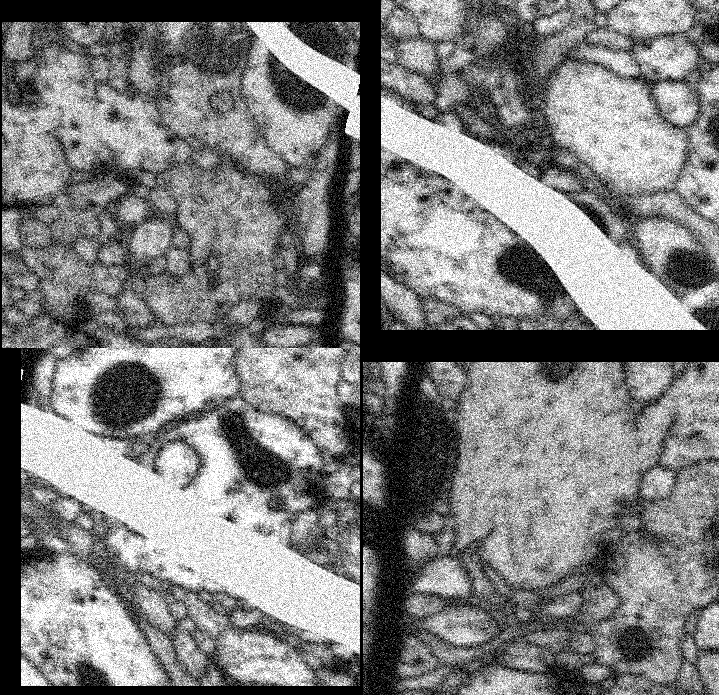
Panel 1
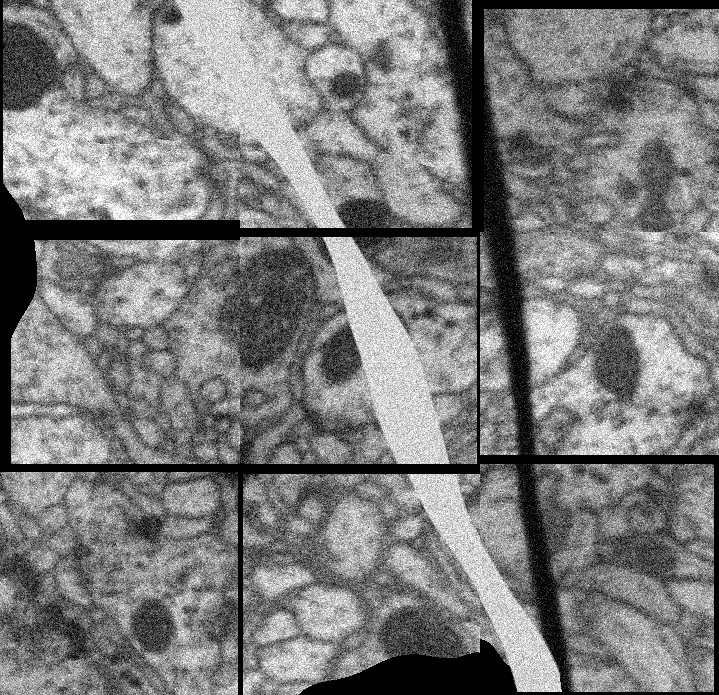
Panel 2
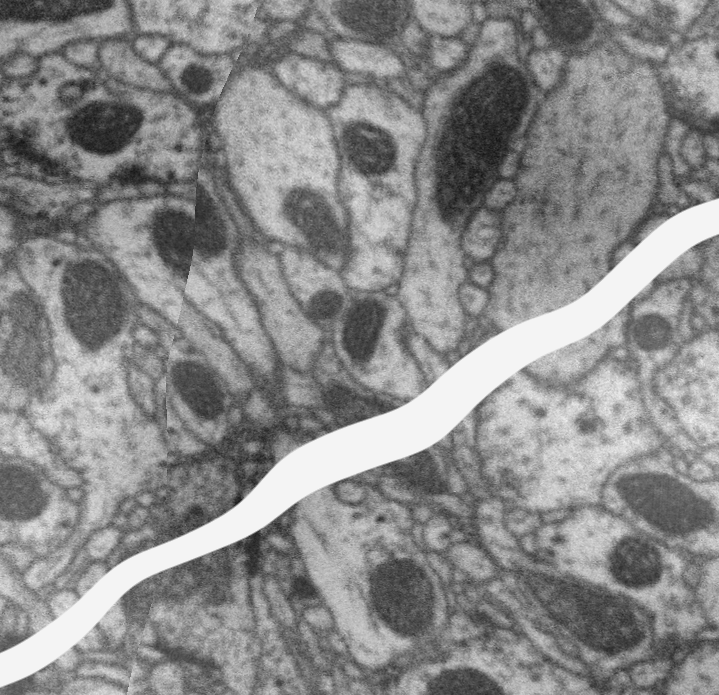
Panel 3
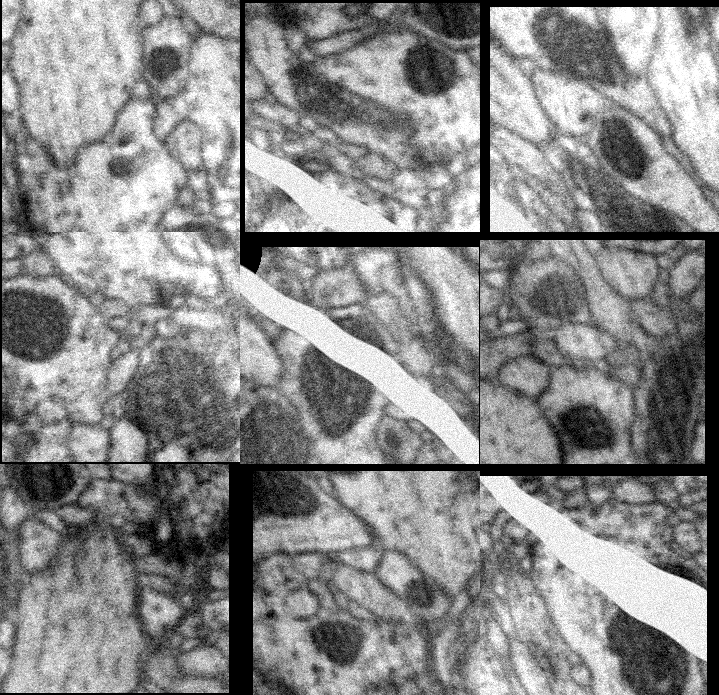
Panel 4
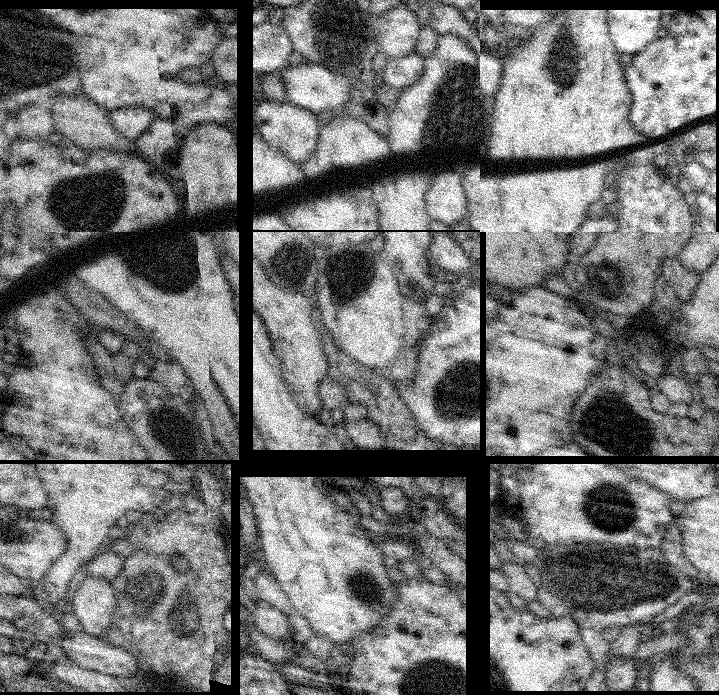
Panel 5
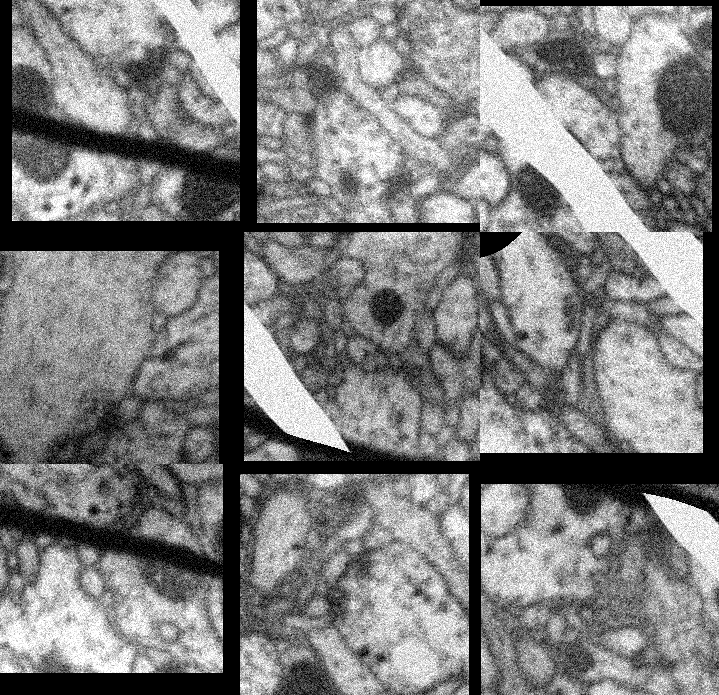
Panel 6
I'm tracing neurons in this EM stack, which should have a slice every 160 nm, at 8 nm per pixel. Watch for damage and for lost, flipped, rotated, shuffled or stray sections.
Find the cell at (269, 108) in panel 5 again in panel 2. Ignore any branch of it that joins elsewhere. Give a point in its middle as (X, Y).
(336, 69)

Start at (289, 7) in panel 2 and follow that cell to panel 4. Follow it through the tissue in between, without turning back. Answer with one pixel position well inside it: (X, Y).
(583, 342)

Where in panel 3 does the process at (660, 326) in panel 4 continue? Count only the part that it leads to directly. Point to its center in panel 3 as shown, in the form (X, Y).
(445, 55)

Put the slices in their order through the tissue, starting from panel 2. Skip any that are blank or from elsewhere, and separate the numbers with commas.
2, 6, 1, 5, 3, 4

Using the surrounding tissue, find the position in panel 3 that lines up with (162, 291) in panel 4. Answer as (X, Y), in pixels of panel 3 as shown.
(136, 476)

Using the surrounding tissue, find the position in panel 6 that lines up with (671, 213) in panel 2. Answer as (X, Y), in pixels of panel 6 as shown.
(406, 283)

